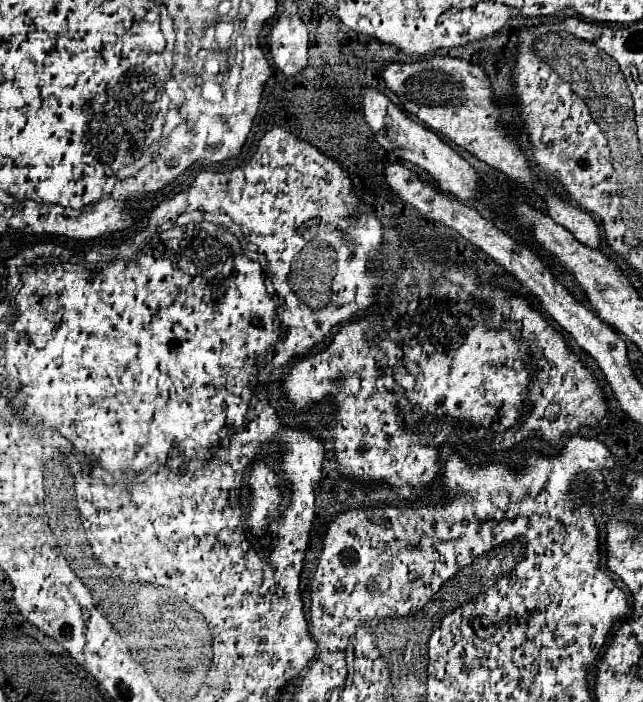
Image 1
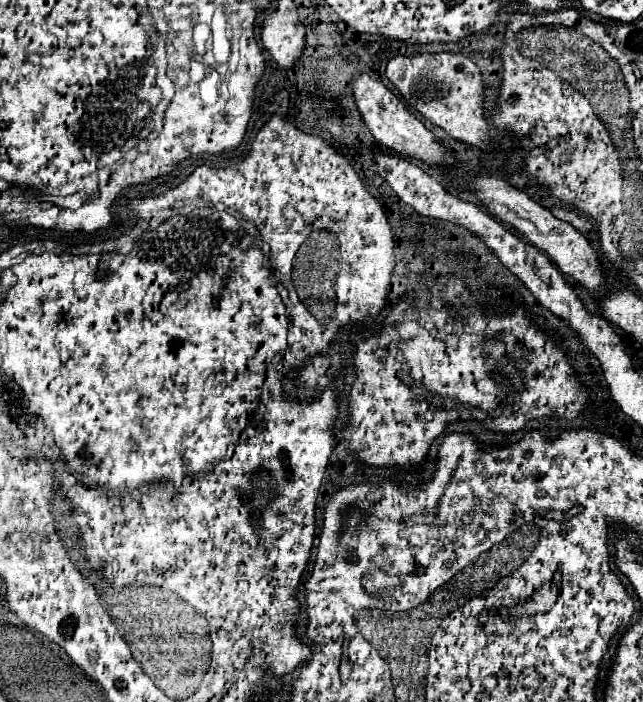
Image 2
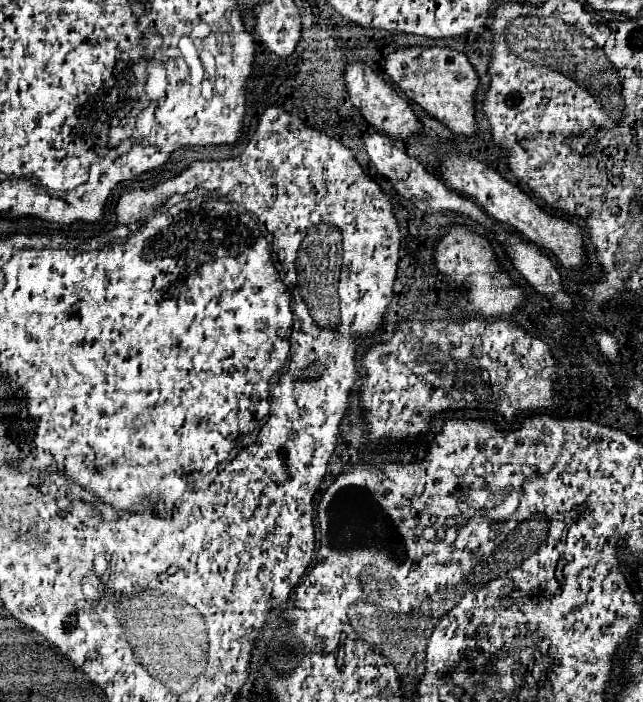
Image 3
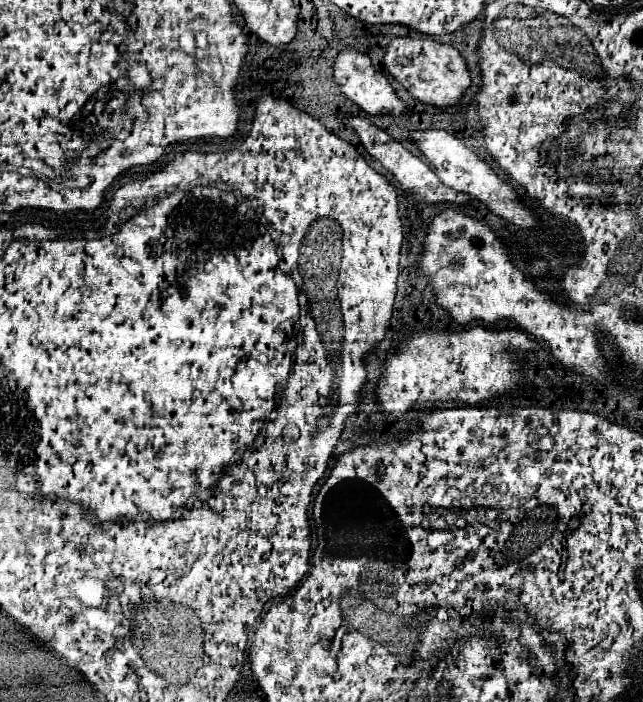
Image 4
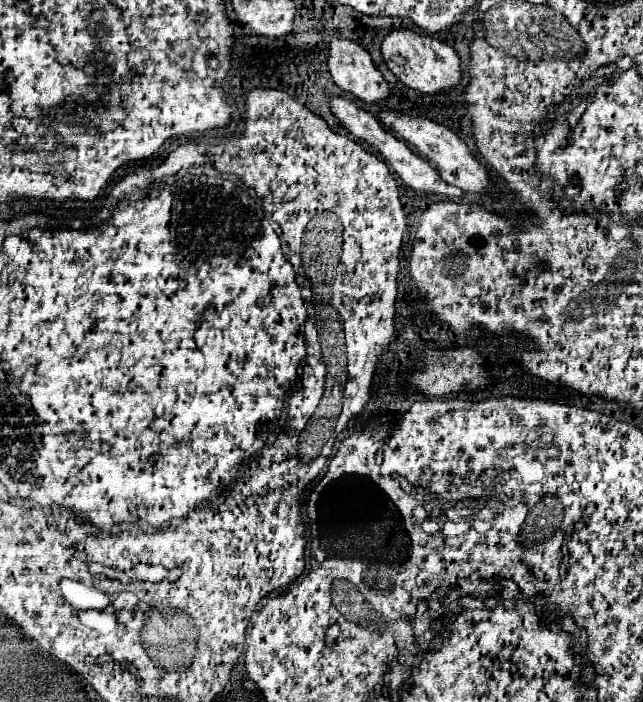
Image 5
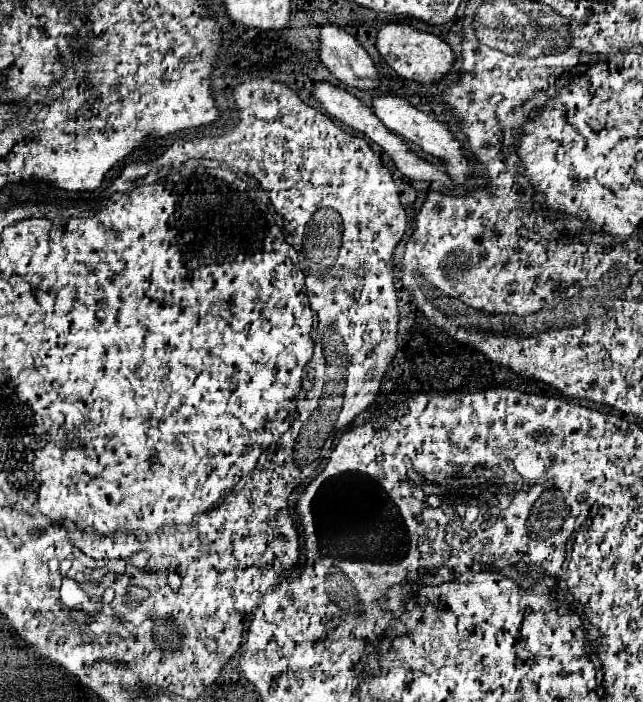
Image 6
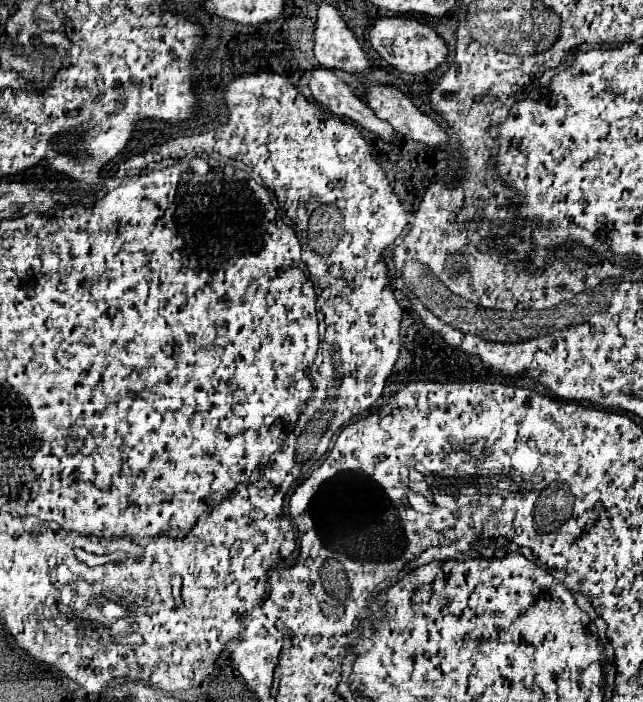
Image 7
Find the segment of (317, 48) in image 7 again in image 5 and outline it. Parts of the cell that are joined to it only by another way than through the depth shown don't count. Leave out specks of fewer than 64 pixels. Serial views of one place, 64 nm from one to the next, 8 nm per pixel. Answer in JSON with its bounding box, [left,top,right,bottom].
[328,38,390,106]

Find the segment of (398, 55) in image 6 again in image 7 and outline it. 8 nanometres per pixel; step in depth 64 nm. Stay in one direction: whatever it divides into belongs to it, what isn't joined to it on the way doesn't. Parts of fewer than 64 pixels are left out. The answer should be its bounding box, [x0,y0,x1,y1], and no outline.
[370,18,448,76]

